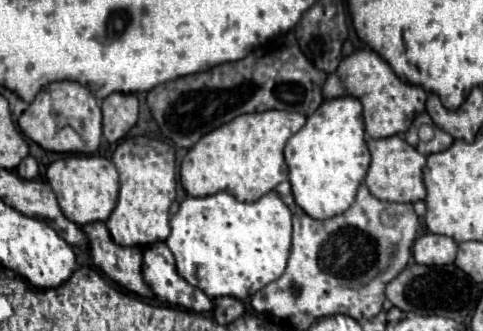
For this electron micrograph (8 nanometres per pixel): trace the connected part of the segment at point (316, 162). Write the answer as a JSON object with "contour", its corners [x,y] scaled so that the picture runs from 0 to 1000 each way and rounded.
{"contour":[[[708,290],[671,302],[634,375],[592,429],[588,477],[596,495],[605,586],[613,616],[638,653],[675,665],[725,628],[766,502],[766,465],[754,417],[745,308],[729,290]]]}

